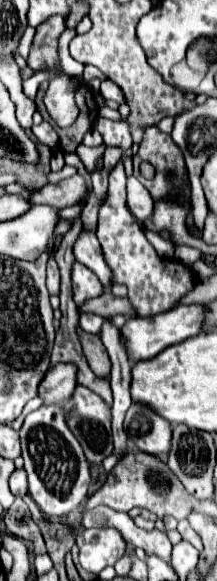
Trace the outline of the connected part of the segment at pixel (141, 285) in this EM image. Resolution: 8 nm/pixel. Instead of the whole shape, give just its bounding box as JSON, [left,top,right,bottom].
[97,162,195,316]

